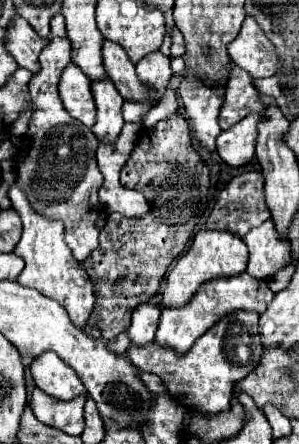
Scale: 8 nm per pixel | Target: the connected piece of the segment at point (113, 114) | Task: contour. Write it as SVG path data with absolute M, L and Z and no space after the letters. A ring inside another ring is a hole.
M110 79L92 83L92 93L98 107L98 121L92 127L92 133L98 137L98 141L114 143L122 131L124 119L122 119L122 95L112 87Z

